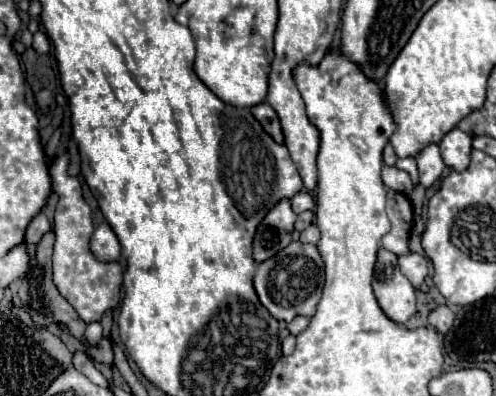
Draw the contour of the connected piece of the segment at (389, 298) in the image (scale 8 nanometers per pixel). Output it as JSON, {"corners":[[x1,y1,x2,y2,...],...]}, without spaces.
{"corners":[[383,247,377,253,373,291,387,317,401,325,417,311,415,289,411,287,409,279,399,271,397,255,389,253]]}

